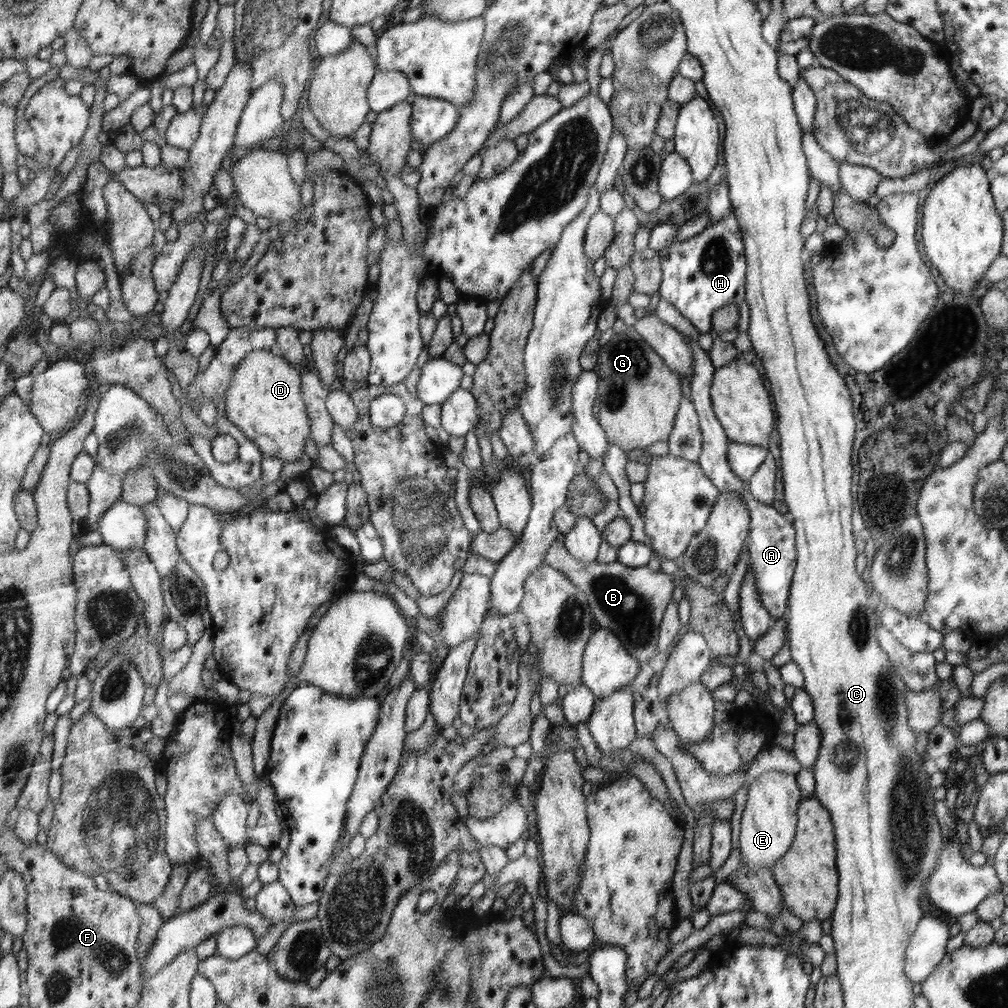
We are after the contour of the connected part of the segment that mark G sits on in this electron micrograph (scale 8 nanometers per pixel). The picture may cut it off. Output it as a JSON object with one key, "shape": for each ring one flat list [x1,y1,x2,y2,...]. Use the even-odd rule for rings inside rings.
{"shape":[[628,328,614,333,611,340,600,349,598,364,594,370,600,377,598,419,610,443,617,444,626,452,637,448,644,451,648,446,652,446,660,440,669,439,682,398,680,378,678,378,677,371,670,370,661,355,636,330]]}

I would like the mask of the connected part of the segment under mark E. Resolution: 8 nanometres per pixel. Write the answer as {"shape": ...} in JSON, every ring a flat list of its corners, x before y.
{"shape":[[769,770,758,776,748,792,739,836,741,864,749,870,771,869,789,852,793,841,796,840,797,808,804,795,801,793,796,774,776,770]]}

